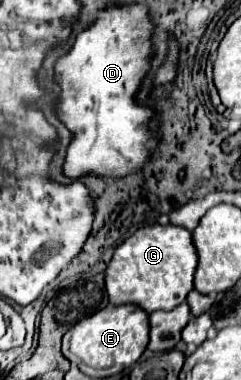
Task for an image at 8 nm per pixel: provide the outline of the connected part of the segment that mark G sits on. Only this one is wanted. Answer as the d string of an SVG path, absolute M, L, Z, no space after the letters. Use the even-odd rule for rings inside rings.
M145 226L121 242L105 270L105 290L109 304L135 304L147 314L155 310L173 310L193 290L193 274L197 268L197 250L191 232L181 226Z

